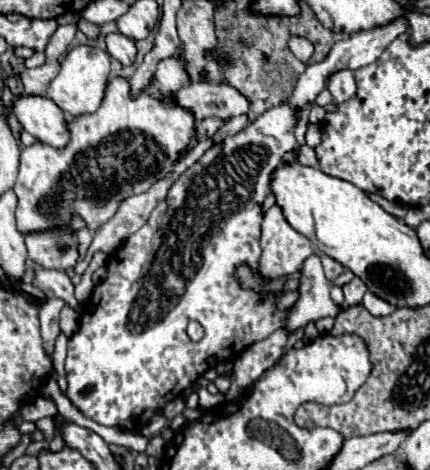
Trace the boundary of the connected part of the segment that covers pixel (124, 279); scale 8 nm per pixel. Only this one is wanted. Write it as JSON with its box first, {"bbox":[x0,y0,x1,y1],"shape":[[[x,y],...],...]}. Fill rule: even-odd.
{"bbox":[66,17,408,431],"shape":[[[398,17],[396,21],[390,21],[388,25],[380,25],[376,29],[366,29],[366,31],[360,31],[360,33],[352,33],[348,39],[344,41],[338,41],[334,43],[334,47],[330,49],[330,55],[322,61],[322,63],[314,63],[314,65],[308,65],[306,71],[300,75],[300,81],[296,83],[296,89],[292,93],[292,97],[278,105],[278,107],[272,107],[270,111],[266,111],[262,117],[258,117],[254,123],[250,123],[248,127],[244,127],[240,133],[236,133],[234,137],[226,137],[220,145],[214,145],[210,147],[190,169],[186,169],[180,179],[170,187],[168,191],[168,197],[166,197],[166,211],[158,215],[158,221],[154,221],[154,213],[152,217],[148,219],[148,223],[138,229],[134,235],[130,235],[126,239],[126,243],[116,251],[114,259],[110,259],[108,263],[108,277],[98,285],[94,287],[92,291],[92,297],[90,297],[90,303],[88,303],[88,309],[84,307],[82,315],[80,315],[80,325],[78,325],[78,331],[74,331],[70,337],[68,337],[68,357],[66,357],[66,381],[68,381],[68,389],[66,389],[66,397],[72,401],[72,405],[88,419],[100,423],[100,425],[106,425],[106,427],[120,427],[120,429],[126,429],[126,431],[138,431],[142,429],[156,413],[160,413],[170,401],[174,401],[176,397],[182,395],[182,391],[192,385],[196,379],[200,379],[204,375],[204,371],[208,371],[210,367],[216,367],[218,363],[224,363],[224,361],[234,361],[248,345],[256,343],[256,341],[262,341],[266,339],[268,335],[272,335],[276,329],[284,327],[284,315],[286,311],[278,311],[276,309],[276,303],[278,303],[278,295],[264,295],[264,293],[254,293],[250,289],[242,289],[240,283],[236,281],[234,277],[234,271],[236,271],[236,265],[240,263],[248,263],[252,267],[252,271],[256,273],[258,269],[258,261],[260,261],[260,225],[262,225],[262,213],[260,213],[260,205],[264,201],[264,197],[270,193],[270,179],[272,179],[272,171],[282,163],[282,157],[284,153],[292,151],[296,147],[296,137],[294,137],[294,127],[296,127],[296,117],[294,117],[294,111],[298,107],[304,107],[308,101],[314,101],[316,95],[326,87],[326,79],[340,71],[340,69],[360,69],[364,65],[370,65],[374,63],[380,53],[398,37],[402,35],[404,31],[408,29],[408,21],[404,21],[404,17]],[[190,319],[196,319],[202,327],[204,327],[204,337],[194,343],[190,341],[190,337],[186,335],[186,325]]]}

